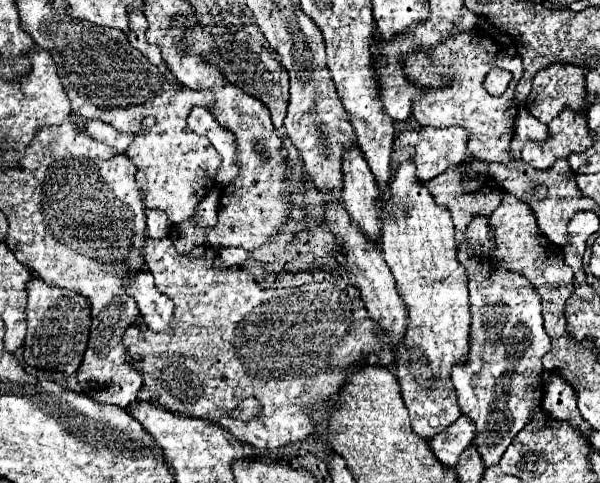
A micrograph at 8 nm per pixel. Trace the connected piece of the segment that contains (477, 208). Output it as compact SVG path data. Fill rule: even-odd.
M471 160L469 166L471 166L471 170L475 170L475 172L481 174L483 178L475 178L475 176L467 178L465 176L465 169L463 169L465 168L465 164L459 164L459 166L448 169L425 183L433 198L437 200L437 204L449 208L449 214L451 214L453 224L455 224L457 250L459 250L459 248L463 246L463 242L465 242L465 228L467 228L467 224L471 224L477 216L489 218L489 216L497 210L497 206L503 202L503 198L505 198L505 190L501 190L501 196L487 196L487 194L499 192L499 186L493 184L493 180L489 178L489 170L487 170L487 164L485 164L485 162L481 162L481 160ZM477 192L483 192L483 194L477 194Z

